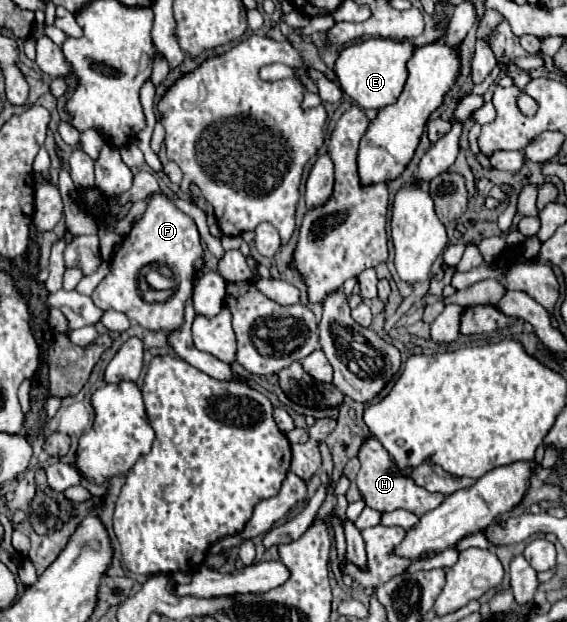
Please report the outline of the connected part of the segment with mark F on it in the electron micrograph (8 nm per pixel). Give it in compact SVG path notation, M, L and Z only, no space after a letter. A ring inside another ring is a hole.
M154 194L144 216L132 228L132 232L124 238L120 250L112 258L112 272L96 286L92 292L92 300L102 310L116 310L130 318L130 322L138 322L142 328L162 332L162 330L176 330L184 322L184 306L186 300L192 298L194 278L196 272L204 264L204 250L200 244L200 234L196 222L178 210L166 196ZM146 264L166 264L174 274L174 294L158 304L146 302L138 290L138 274Z

